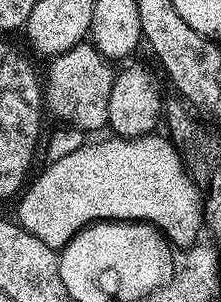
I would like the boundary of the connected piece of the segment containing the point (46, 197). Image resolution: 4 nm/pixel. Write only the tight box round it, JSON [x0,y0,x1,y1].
[16,137,203,249]

